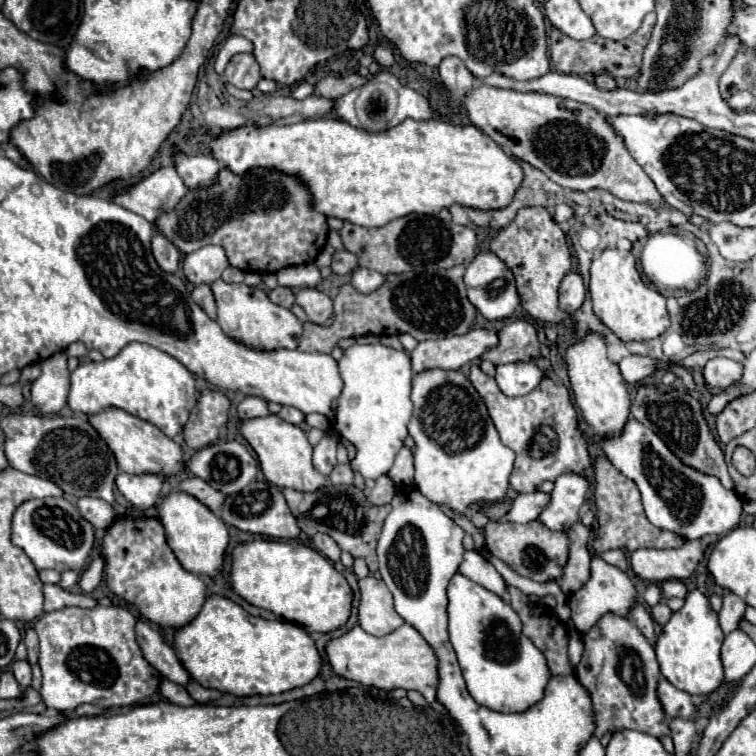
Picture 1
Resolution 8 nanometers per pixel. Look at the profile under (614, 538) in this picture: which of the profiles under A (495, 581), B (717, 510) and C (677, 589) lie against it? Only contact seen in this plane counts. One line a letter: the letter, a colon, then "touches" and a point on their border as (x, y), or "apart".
A: apart
B: touches (641, 500)
C: apart

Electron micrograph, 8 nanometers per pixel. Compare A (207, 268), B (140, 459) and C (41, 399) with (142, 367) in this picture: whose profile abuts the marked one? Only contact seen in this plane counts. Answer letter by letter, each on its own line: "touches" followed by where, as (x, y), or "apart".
A: apart
B: touches (137, 417)
C: touches (68, 390)

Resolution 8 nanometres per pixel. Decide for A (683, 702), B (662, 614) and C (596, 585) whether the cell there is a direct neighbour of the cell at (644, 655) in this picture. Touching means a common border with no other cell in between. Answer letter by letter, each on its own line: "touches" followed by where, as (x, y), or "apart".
A: touches (659, 699)
B: apart
C: touches (601, 617)

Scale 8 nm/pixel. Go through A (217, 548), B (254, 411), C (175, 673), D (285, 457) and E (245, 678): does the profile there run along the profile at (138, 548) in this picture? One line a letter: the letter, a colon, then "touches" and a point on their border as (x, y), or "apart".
A: touches (175, 554)
B: apart
C: touches (144, 619)
D: apart
E: touches (196, 615)

